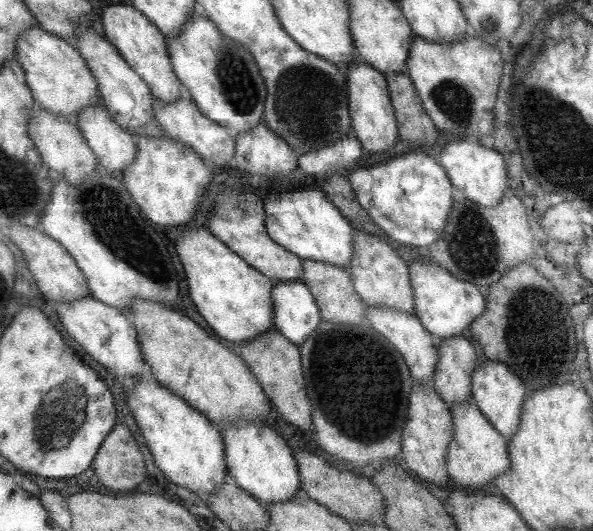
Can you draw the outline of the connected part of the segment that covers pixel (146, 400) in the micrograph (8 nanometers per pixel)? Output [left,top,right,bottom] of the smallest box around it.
[127,376,227,502]

